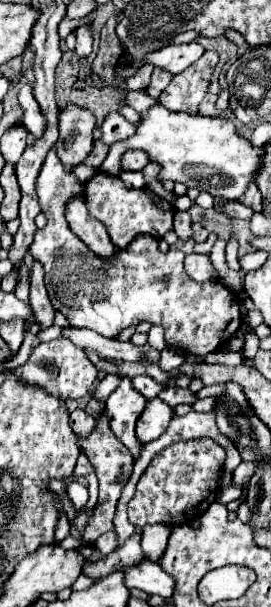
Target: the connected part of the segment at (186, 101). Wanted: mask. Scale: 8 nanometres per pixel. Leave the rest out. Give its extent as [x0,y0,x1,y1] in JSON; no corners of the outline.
[159,51,217,115]

